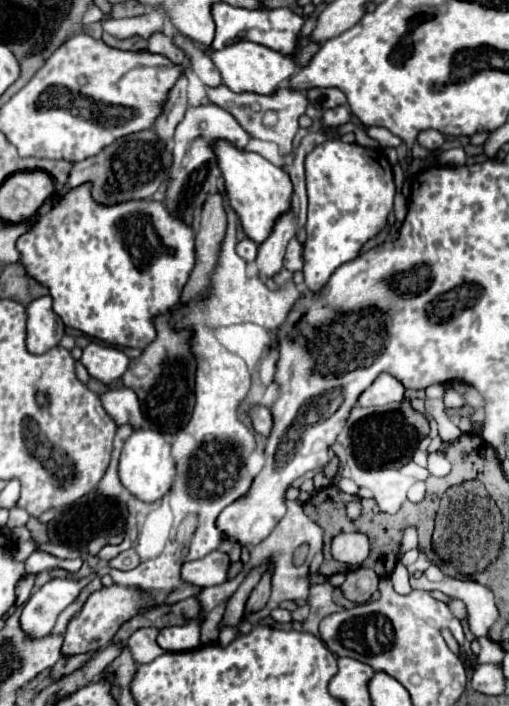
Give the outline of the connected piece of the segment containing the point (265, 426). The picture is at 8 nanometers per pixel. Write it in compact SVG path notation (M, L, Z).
M254 406L252 410L250 410L250 416L252 416L252 426L254 426L254 430L258 432L258 434L262 434L262 436L268 436L270 432L272 432L272 412L270 412L270 408L266 408L266 406Z

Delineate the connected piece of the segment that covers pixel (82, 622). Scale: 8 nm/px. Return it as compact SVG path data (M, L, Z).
M112 584L112 586L104 586L102 590L92 592L82 610L70 618L68 628L64 632L64 644L62 644L62 656L70 658L76 654L86 654L86 652L98 652L102 648L106 648L108 644L112 644L114 634L118 632L118 628L128 622L130 618L134 618L136 614L156 608L156 600L146 592L146 590L138 590L136 586L122 586L122 584Z

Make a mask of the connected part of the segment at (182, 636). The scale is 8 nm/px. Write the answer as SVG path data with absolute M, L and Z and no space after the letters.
M200 620L184 626L162 628L158 634L158 646L166 652L190 652L200 648Z

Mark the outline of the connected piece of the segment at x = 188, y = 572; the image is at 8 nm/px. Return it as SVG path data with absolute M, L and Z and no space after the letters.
M214 550L214 552L206 554L204 558L184 562L180 574L182 574L182 580L186 584L194 584L194 586L206 588L206 586L224 584L228 568L230 568L228 554Z

